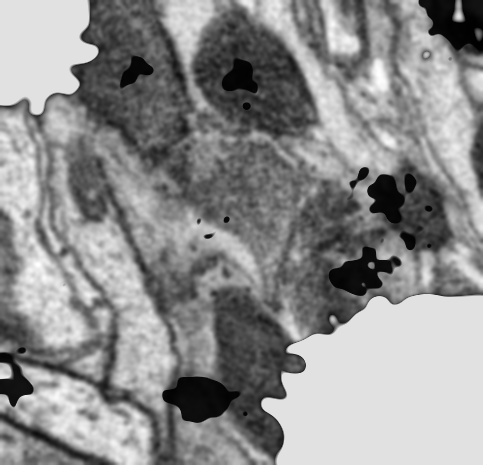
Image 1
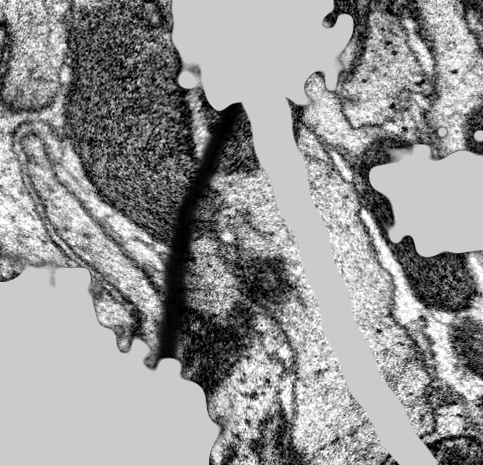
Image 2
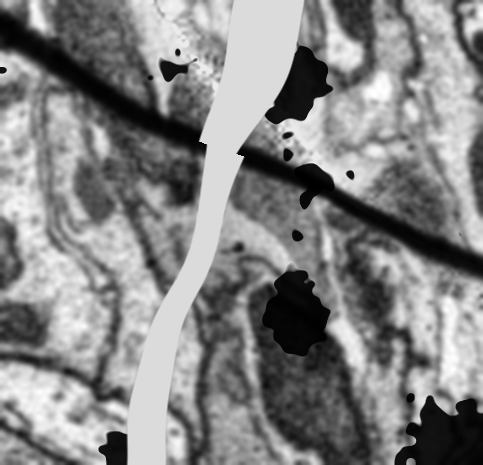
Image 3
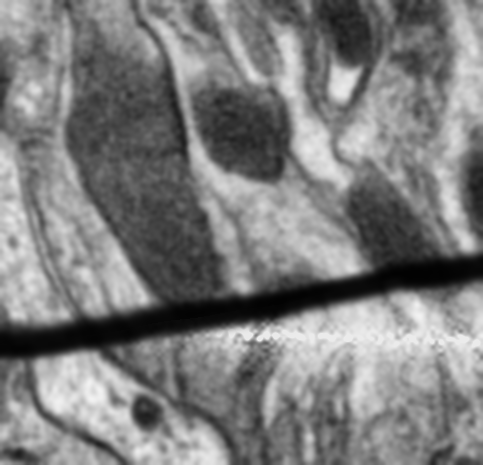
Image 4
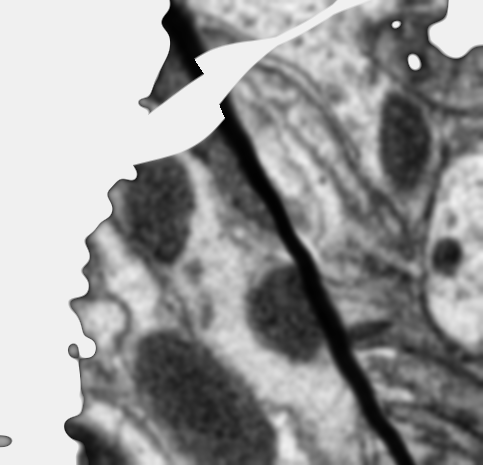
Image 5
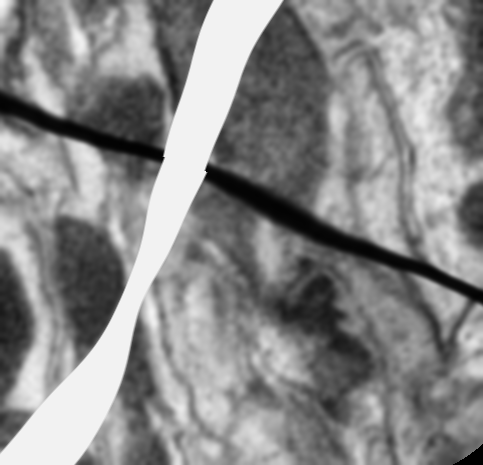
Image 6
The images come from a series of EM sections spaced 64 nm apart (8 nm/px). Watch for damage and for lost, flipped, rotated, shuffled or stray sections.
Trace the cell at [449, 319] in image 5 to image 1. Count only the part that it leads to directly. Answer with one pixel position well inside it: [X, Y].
[43, 400]

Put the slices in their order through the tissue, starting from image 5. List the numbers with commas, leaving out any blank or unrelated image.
5, 4, 2, 6, 3, 1

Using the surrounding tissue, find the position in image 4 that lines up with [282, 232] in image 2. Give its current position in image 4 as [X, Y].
[318, 263]

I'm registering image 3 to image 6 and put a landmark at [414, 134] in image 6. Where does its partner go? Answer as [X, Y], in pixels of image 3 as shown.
[40, 222]

